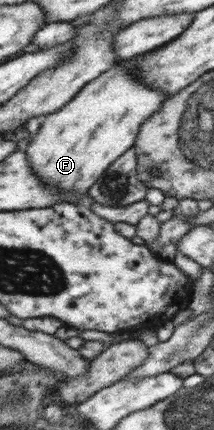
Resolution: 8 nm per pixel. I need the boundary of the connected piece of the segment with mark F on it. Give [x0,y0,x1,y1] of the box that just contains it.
[22,61,167,203]

